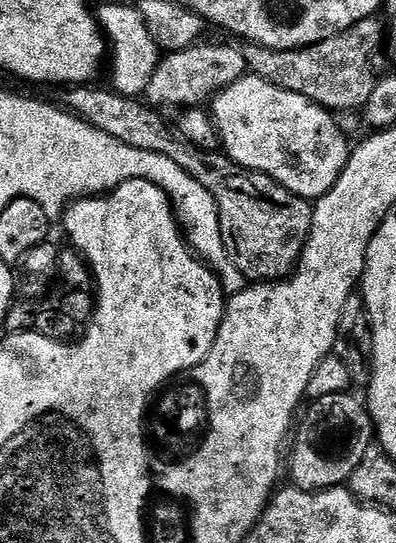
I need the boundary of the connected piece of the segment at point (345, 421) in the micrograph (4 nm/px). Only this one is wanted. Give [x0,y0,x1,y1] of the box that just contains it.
[291,391,373,492]

